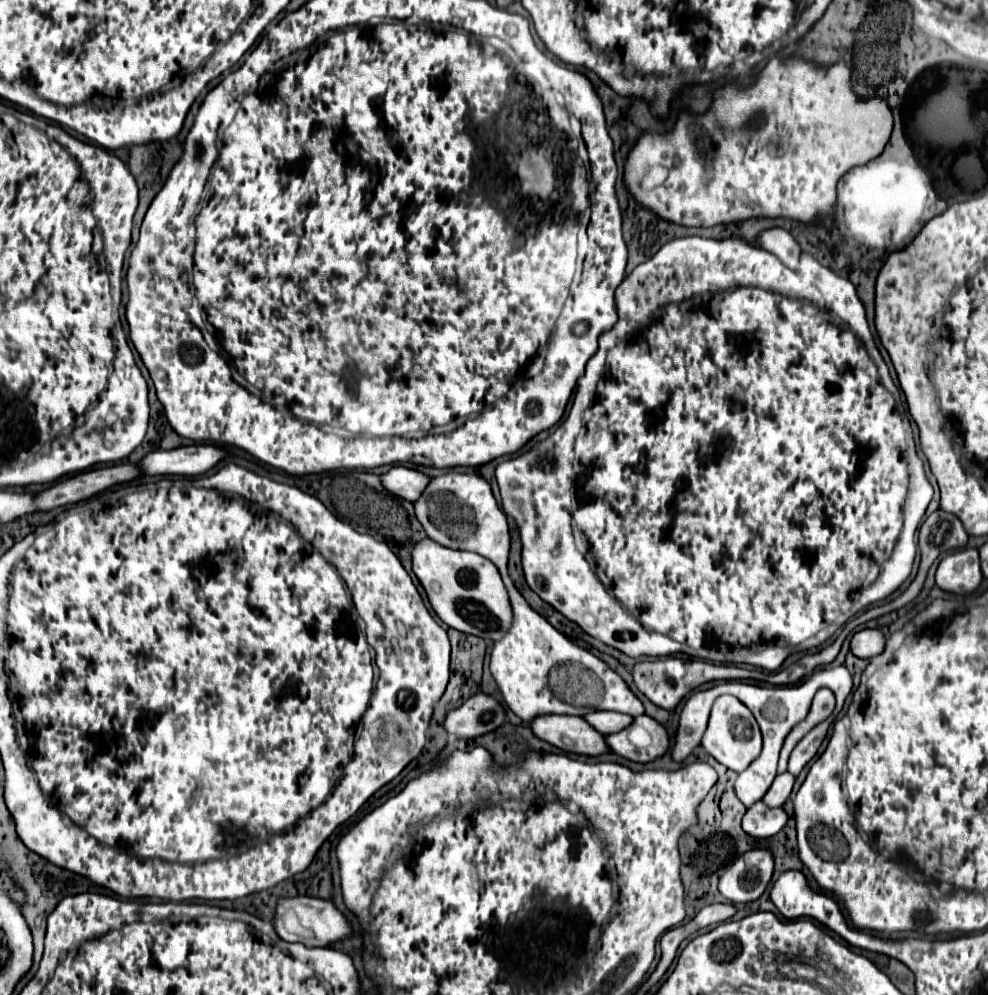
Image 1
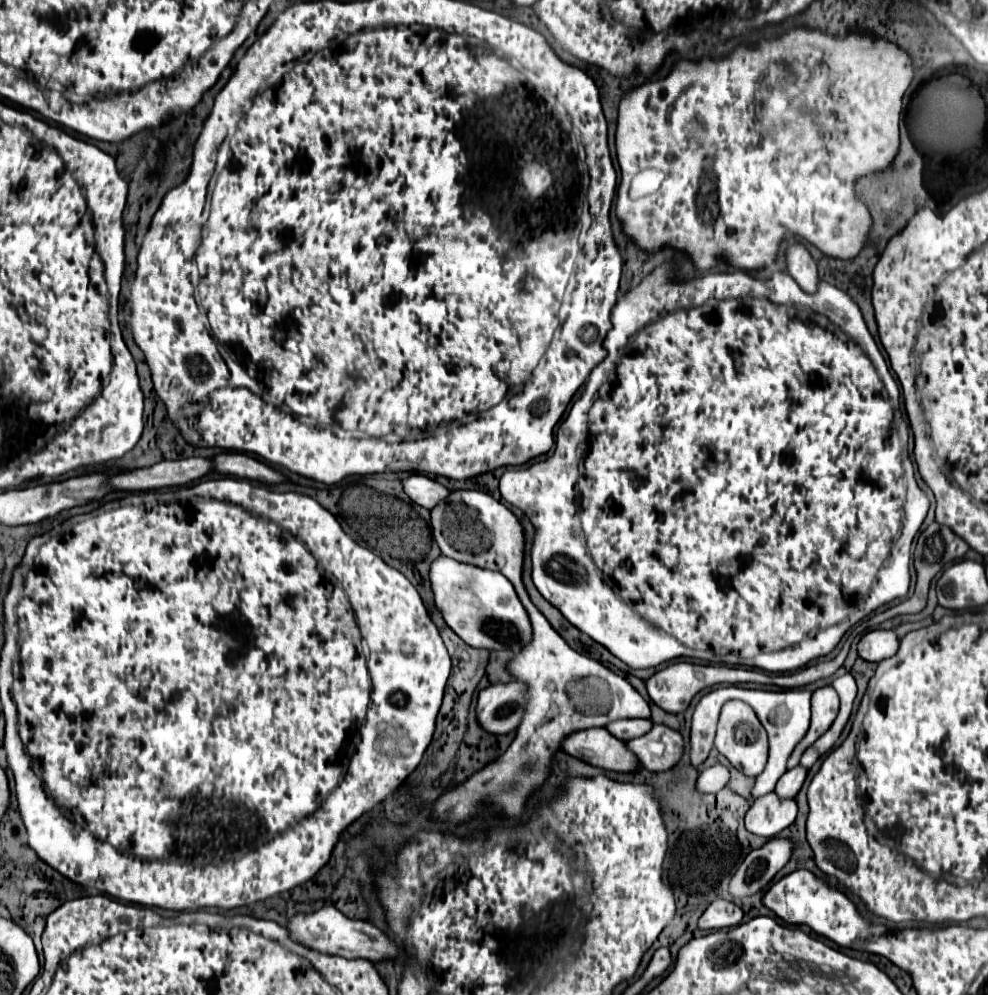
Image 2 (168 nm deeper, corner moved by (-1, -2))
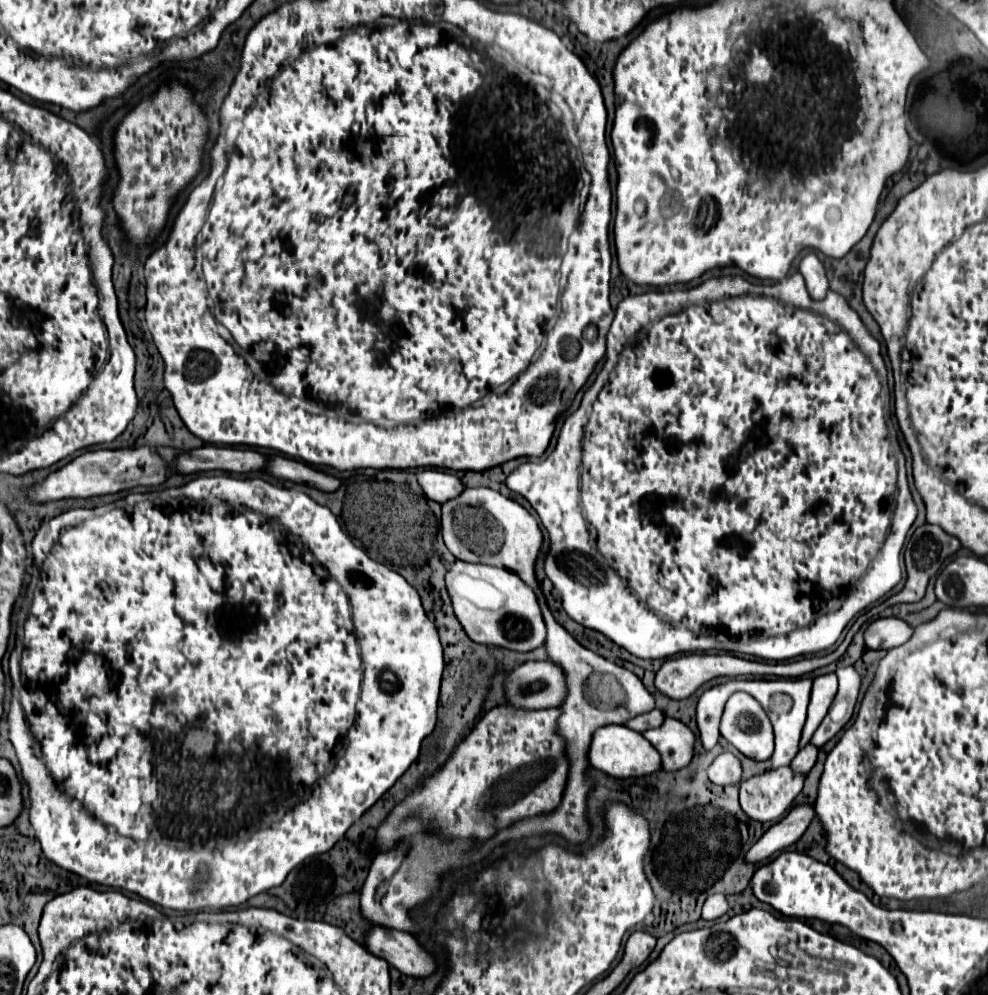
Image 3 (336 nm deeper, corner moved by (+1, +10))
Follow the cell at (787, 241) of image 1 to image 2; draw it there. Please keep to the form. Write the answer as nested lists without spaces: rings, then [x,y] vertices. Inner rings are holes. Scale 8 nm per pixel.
[[[792,245],[786,253],[788,259],[788,273],[794,277],[794,281],[806,291],[806,293],[816,293],[818,289],[818,271],[816,263],[810,257],[810,253],[802,245]]]

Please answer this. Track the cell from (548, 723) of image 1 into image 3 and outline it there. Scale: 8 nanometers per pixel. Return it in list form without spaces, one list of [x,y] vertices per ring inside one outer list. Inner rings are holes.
[[[606,725],[606,727],[596,729],[596,733],[592,735],[590,749],[588,749],[588,759],[590,759],[590,765],[594,765],[596,769],[600,769],[612,777],[618,777],[618,779],[650,775],[660,769],[658,751],[652,745],[648,745],[648,741],[640,733],[636,733],[624,725]]]

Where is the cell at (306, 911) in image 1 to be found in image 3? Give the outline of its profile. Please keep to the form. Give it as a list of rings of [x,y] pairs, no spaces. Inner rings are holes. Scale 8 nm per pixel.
[[[372,925],[366,931],[364,947],[372,955],[386,959],[392,967],[412,977],[426,977],[436,967],[432,955],[426,953],[410,933],[398,929]]]

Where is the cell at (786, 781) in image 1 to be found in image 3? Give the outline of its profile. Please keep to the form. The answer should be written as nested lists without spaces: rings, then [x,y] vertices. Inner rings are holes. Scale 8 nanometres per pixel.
[[[808,743],[808,745],[806,745],[804,749],[800,749],[800,751],[796,753],[796,757],[792,759],[792,763],[790,763],[792,771],[794,771],[794,773],[808,773],[808,771],[812,769],[812,765],[816,763],[816,755],[818,755],[818,749]]]

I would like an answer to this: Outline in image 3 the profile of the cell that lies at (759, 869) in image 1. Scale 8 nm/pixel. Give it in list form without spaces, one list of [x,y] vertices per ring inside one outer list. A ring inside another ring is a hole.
[[[796,805],[792,811],[776,825],[772,825],[746,853],[746,863],[760,863],[774,855],[776,851],[788,849],[792,843],[796,843],[810,821],[814,819],[812,805]]]

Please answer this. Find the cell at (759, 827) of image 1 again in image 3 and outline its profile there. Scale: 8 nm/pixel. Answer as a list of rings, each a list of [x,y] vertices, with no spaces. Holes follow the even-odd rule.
[[[780,767],[756,775],[740,785],[742,811],[756,821],[778,821],[802,791],[804,775],[792,773],[790,767]]]

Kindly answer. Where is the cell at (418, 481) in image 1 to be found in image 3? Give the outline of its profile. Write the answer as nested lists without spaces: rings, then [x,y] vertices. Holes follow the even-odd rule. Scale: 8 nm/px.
[[[424,469],[416,473],[418,485],[422,487],[424,495],[436,503],[444,503],[450,497],[456,497],[458,493],[462,493],[464,485],[460,483],[458,477],[442,473],[442,471],[434,471],[434,469]]]

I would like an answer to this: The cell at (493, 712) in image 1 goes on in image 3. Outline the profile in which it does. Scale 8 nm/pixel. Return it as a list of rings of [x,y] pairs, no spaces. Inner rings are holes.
[[[528,661],[508,675],[504,697],[508,705],[526,711],[558,707],[566,697],[564,673],[552,661]]]

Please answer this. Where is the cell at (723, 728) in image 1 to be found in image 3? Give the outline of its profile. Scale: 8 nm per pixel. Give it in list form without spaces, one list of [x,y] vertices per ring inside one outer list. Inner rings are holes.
[[[734,693],[728,699],[720,723],[720,735],[754,761],[766,761],[774,751],[770,719],[760,703],[748,693]]]

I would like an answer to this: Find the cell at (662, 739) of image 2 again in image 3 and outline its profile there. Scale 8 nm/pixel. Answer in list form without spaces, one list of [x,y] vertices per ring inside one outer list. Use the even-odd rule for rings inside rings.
[[[666,717],[660,727],[648,729],[642,735],[660,753],[662,769],[676,771],[690,763],[694,749],[694,733],[682,721]]]

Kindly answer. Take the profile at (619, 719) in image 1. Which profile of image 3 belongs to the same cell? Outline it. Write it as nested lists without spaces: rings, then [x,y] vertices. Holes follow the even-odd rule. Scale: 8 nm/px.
[[[652,709],[648,713],[642,713],[642,715],[634,717],[634,719],[628,719],[624,725],[640,733],[640,731],[646,731],[650,727],[658,727],[662,721],[664,721],[664,715],[658,709]]]

